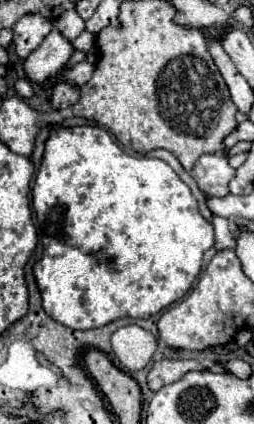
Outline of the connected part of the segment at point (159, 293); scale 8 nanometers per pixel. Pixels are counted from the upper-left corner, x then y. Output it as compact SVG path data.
M53 126L49 130L49 138L45 142L45 152L41 160L41 168L37 172L35 184L33 184L33 208L39 222L39 236L43 242L43 256L33 266L33 276L37 282L37 288L41 292L43 308L45 312L59 324L75 330L89 330L89 328L101 328L117 318L129 316L129 318L149 318L163 308L171 306L179 298L187 294L193 280L199 276L201 260L205 250L209 250L215 242L213 226L199 214L197 200L191 194L189 186L181 182L181 178L163 162L157 158L147 158L146 155L125 151L118 143L115 143L111 134L101 126Z

